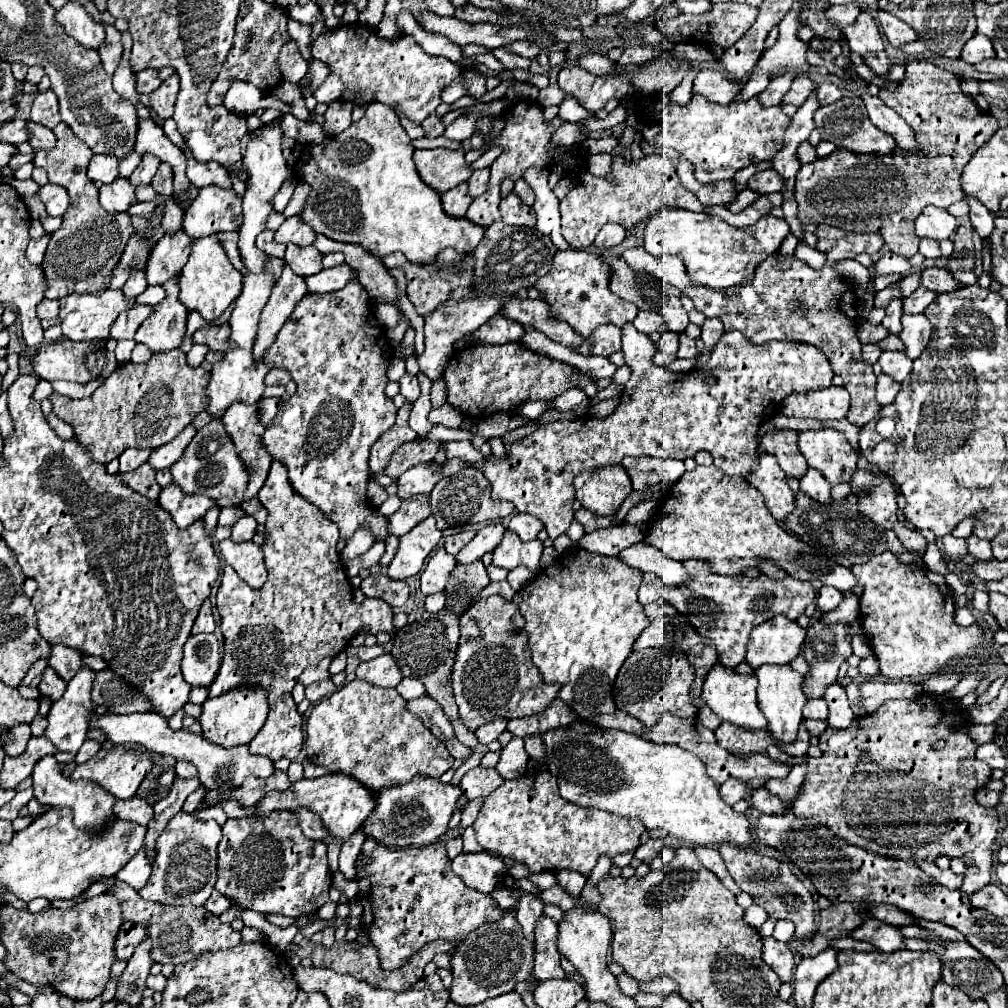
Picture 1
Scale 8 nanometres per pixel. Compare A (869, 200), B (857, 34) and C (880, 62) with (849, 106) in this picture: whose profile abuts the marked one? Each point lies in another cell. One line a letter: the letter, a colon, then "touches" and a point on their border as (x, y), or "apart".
A: touches (866, 153)
B: apart
C: apart

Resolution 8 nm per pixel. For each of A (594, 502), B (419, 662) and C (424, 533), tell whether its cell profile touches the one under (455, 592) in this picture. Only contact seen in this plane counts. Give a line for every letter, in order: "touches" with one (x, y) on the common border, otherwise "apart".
A: apart
B: touches (453, 608)
C: apart

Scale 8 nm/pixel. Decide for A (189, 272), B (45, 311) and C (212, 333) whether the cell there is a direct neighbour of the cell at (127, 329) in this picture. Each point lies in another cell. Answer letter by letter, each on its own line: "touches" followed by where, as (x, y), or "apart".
A: apart
B: apart
C: apart

